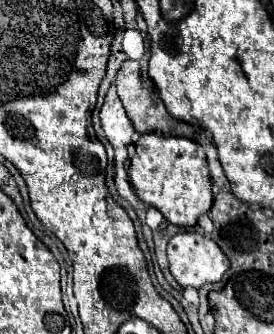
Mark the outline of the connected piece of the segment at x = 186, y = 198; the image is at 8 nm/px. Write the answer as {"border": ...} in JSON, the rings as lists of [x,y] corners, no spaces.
{"border":[[[156,133],[140,135],[136,142],[136,153],[130,159],[128,177],[136,195],[146,205],[156,207],[172,225],[192,227],[196,225],[198,217],[208,213],[212,207],[212,181],[206,151],[192,139]]]}

